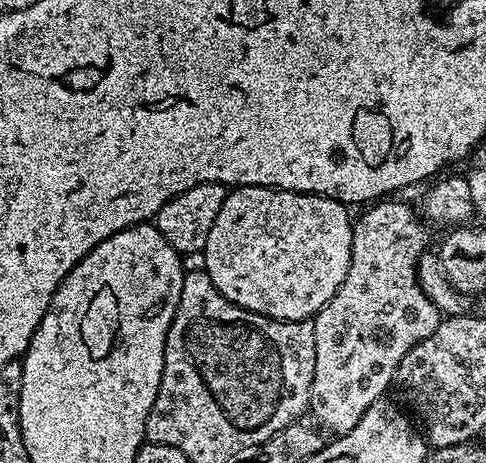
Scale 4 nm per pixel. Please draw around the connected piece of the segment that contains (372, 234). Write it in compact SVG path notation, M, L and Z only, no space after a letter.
M383 199L368 208L372 209L364 215L363 226L358 226L357 229L352 269L347 273L342 287L335 293L335 298L319 310L315 321L318 344L322 352L323 349L327 352L324 357L322 354L315 388L319 417L335 435L350 431L373 403L388 396L387 388L394 383L398 373L400 376L401 366L411 350L429 335L433 335L441 320L439 309L435 306L437 304L420 285L417 272L419 258L428 248L428 226L421 220L420 214L416 210L415 214L405 202L391 200L395 199Z

